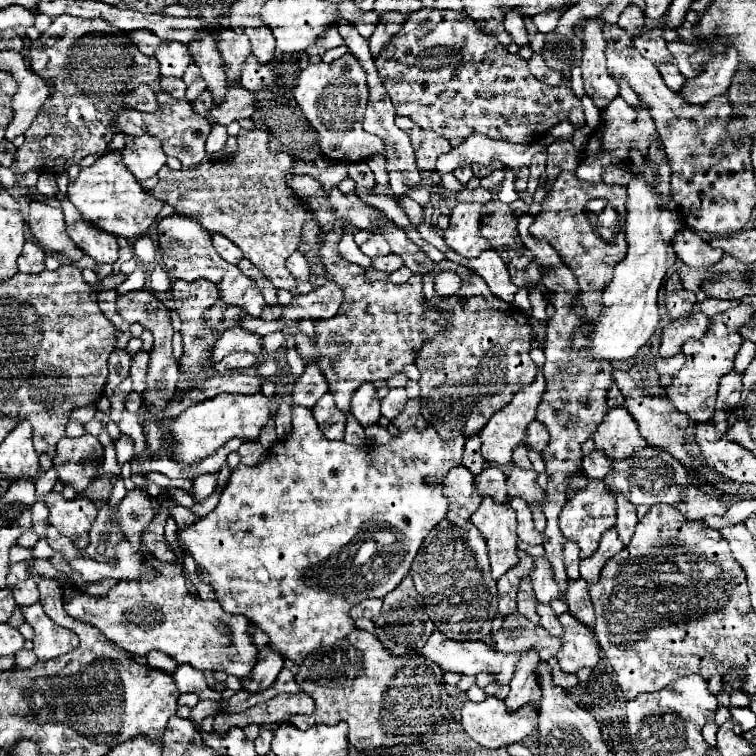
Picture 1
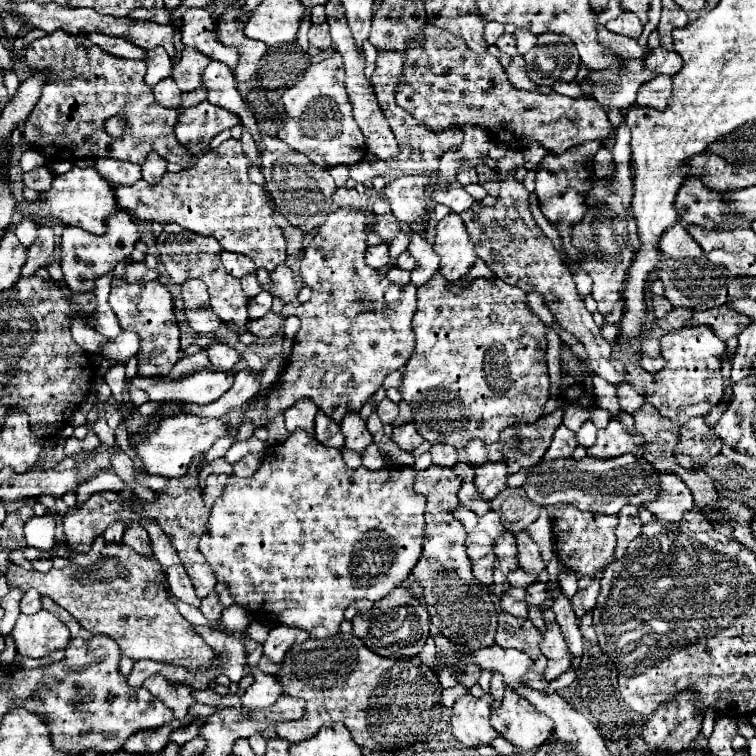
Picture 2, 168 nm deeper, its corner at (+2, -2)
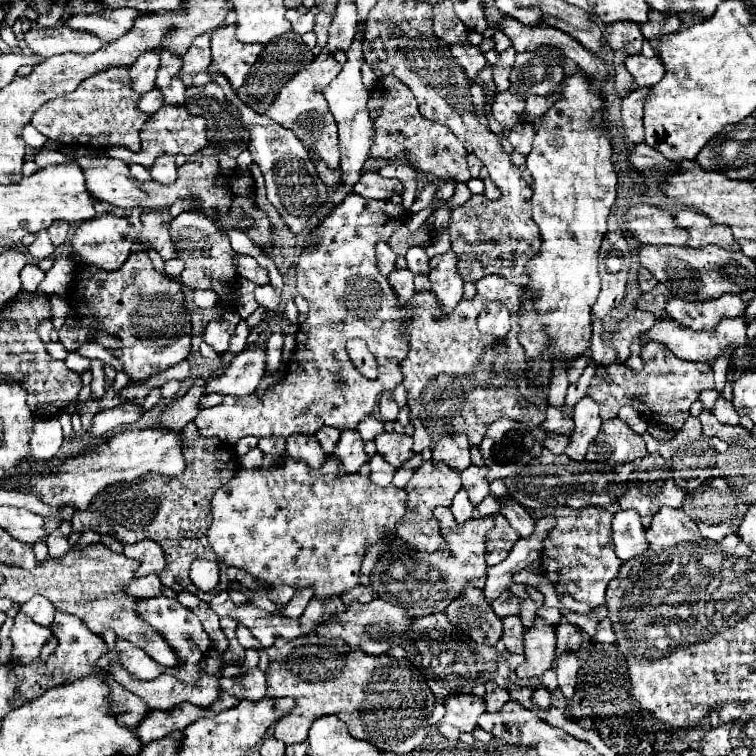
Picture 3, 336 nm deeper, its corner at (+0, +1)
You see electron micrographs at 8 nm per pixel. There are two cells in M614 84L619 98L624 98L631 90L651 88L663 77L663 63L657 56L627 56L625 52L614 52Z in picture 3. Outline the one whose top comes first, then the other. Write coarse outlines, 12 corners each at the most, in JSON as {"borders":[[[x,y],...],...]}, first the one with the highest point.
{"borders":[[[614,52],[614,84],[619,98],[631,92],[632,78],[623,61],[625,52]],[[657,56],[623,61],[631,90],[651,88],[663,77]]]}

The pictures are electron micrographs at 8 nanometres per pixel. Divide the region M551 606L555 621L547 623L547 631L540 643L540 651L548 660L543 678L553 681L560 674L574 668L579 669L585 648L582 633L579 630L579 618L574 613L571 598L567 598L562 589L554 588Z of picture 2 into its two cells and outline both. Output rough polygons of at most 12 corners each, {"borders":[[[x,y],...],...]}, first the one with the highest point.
{"borders":[[[554,588],[551,609],[578,670],[585,652],[571,598]],[[556,621],[547,623],[540,651],[543,678],[553,681],[573,668],[575,656]]]}

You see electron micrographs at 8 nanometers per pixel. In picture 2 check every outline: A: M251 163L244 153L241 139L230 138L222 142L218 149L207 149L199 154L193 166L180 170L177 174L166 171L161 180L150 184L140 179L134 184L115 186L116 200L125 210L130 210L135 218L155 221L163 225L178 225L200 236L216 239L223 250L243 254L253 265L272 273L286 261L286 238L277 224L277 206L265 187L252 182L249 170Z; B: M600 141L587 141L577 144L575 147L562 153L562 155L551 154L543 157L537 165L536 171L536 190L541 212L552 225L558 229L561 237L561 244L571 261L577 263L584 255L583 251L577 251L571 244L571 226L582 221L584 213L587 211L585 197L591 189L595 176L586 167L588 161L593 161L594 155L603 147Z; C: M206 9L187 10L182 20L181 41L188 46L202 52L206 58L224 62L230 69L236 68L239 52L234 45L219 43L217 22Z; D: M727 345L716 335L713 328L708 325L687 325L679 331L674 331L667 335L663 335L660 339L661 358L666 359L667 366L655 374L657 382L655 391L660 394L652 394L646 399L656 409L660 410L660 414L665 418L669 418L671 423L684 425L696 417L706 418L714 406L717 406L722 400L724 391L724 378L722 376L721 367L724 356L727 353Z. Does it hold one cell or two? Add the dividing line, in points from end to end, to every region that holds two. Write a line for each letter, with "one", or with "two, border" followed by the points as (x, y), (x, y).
A: one
B: one
C: one
D: one

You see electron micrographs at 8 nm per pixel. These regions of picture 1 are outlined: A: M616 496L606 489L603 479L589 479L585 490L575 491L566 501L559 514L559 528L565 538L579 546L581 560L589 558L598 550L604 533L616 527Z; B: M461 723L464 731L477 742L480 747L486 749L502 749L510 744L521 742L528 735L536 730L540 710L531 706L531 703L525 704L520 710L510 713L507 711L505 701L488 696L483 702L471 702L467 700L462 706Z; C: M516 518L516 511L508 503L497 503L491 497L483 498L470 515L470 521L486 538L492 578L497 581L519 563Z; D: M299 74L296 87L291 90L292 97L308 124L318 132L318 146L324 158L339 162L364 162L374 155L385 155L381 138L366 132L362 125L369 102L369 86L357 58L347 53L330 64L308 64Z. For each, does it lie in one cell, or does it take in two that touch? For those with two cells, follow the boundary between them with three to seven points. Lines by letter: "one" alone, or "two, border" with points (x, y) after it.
A: one
B: one
C: one
D: one

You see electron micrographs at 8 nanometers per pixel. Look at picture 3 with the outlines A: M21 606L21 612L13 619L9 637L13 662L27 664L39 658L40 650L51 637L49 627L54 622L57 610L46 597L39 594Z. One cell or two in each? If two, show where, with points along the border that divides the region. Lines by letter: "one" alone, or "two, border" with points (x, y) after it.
A: two, border (21, 612), (31, 620), (48, 628)

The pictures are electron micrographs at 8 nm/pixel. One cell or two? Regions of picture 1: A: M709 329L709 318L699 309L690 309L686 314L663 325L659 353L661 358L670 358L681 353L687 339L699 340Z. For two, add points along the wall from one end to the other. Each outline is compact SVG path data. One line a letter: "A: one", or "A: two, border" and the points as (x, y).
A: one

